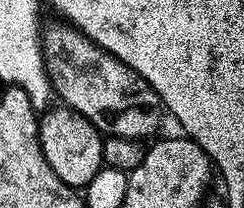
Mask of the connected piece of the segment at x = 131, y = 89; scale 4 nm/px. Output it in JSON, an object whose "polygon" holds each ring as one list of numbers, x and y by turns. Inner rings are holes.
{"polygon":[[61,33,47,41,47,68,52,92,58,98,61,96,68,108,84,115,102,135,110,133,125,141,152,138,152,133,161,125,161,113,163,117,158,93,134,69,127,68,88,40,69,33]]}

